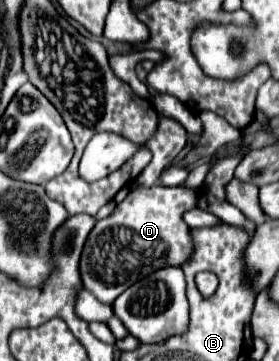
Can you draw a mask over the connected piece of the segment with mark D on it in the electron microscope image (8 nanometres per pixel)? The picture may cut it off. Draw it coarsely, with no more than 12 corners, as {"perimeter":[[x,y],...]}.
{"perimeter":[[135,186],[91,230],[83,286],[111,304],[187,264],[199,188]]}

